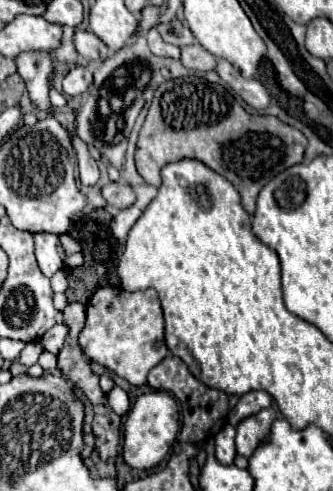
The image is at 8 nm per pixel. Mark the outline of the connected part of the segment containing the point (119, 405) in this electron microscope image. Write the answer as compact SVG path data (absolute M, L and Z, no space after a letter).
M114 386L106 396L108 396L108 404L110 404L110 408L112 408L118 416L124 416L124 414L128 412L128 408L130 408L130 400L128 400L128 394L126 394L120 386Z

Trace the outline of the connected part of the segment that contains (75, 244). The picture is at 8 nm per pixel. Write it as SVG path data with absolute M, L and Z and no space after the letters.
M62 234L62 236L60 236L60 244L62 244L62 248L66 250L66 256L72 256L74 252L82 252L80 242L78 242L76 238L72 238L70 234Z

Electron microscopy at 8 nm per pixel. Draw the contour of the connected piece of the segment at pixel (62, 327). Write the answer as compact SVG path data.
M54 324L42 338L40 338L40 344L44 350L52 352L52 354L58 354L58 350L62 348L66 336L68 336L68 326L66 324Z

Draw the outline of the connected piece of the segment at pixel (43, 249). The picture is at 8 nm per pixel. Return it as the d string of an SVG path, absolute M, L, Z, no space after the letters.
M50 233L33 234L35 242L35 254L38 266L44 276L54 276L58 270L62 270L64 262L56 252L58 246L58 236Z

